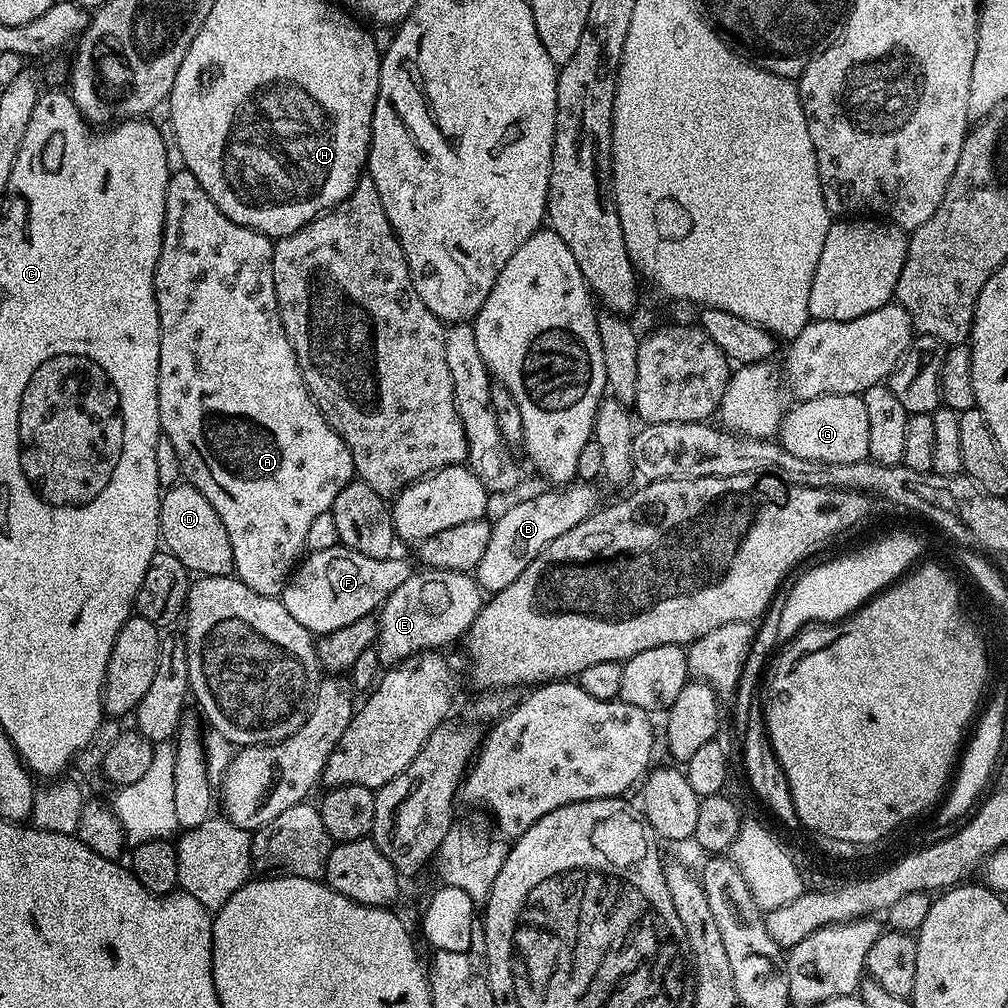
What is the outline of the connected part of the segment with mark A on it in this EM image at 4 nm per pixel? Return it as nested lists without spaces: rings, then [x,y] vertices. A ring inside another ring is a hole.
[[[187,170],[179,171],[173,171],[169,175],[166,186],[166,218],[162,234],[162,250],[158,254],[158,266],[154,274],[154,290],[160,319],[160,361],[158,362],[160,431],[166,439],[174,442],[174,450],[178,450],[178,462],[183,479],[194,485],[204,495],[206,502],[214,506],[218,518],[222,518],[222,526],[226,526],[226,534],[230,538],[232,567],[236,579],[250,586],[254,594],[279,597],[305,551],[304,543],[308,527],[314,523],[314,518],[318,518],[318,514],[331,512],[334,498],[338,498],[342,489],[352,483],[354,479],[352,455],[346,442],[342,442],[338,433],[329,426],[327,418],[320,413],[320,407],[312,401],[312,395],[308,393],[308,387],[296,361],[296,352],[290,346],[290,338],[280,321],[274,290],[273,241],[253,228],[247,228],[226,218],[226,214],[222,214],[222,210],[214,206],[210,194],[202,190],[198,178],[194,178],[194,174]]]

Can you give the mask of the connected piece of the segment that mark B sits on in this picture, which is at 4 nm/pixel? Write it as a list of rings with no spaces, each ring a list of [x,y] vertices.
[[[573,482],[561,487],[556,492],[544,492],[537,500],[520,500],[512,504],[497,520],[491,521],[492,533],[490,534],[490,546],[486,546],[486,554],[482,554],[482,562],[474,569],[477,584],[485,593],[495,594],[506,590],[510,582],[554,542],[566,530],[574,530],[578,522],[582,522],[597,511],[596,492],[593,485],[588,482]]]

